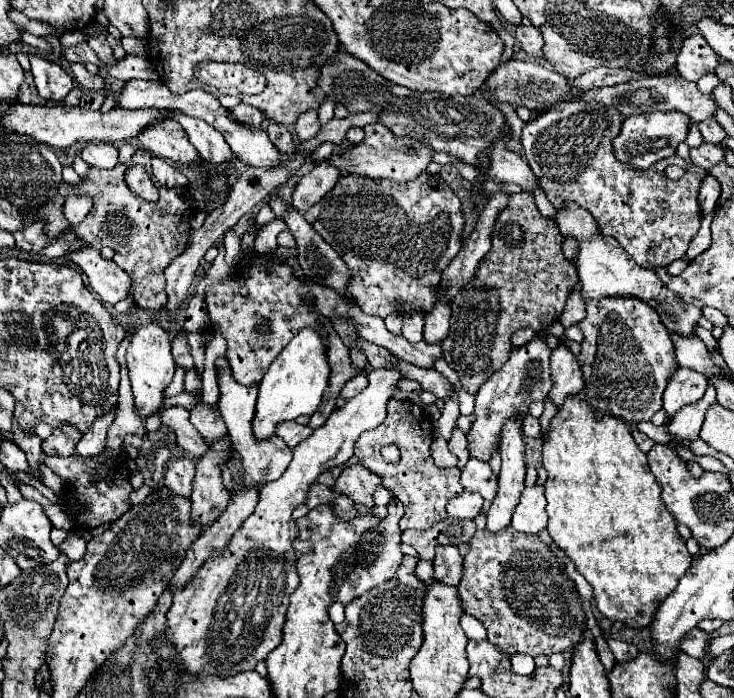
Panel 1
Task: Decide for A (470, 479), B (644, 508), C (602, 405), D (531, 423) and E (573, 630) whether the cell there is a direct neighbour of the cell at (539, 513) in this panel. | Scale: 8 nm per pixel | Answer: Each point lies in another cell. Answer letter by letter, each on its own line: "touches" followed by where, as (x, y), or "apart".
A: apart
B: touches (545, 506)
C: apart
D: apart
E: touches (523, 532)

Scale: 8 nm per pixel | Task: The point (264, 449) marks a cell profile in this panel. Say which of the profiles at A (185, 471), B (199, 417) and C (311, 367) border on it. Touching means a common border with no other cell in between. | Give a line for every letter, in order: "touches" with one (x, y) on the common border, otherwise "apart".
A: apart
B: touches (223, 421)
C: touches (254, 417)

